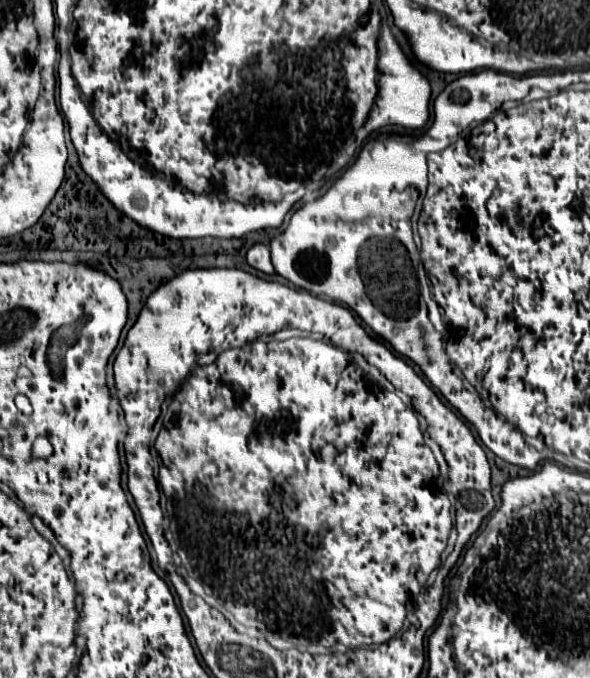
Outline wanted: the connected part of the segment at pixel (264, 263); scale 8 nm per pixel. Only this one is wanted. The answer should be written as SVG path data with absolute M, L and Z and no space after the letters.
M261 243L253 245L253 247L247 251L247 263L249 263L251 267L255 267L257 271L267 273L267 275L273 275L273 273L275 273L275 269L273 269L273 265L271 265L271 251L269 251L267 245L261 245Z

